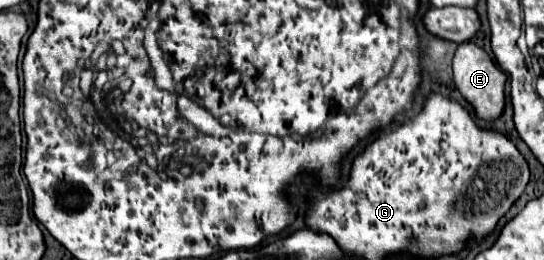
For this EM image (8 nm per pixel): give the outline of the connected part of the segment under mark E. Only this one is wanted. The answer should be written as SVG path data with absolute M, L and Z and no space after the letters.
M471 41L459 45L459 49L455 51L455 57L453 57L453 79L455 79L457 91L465 97L465 101L469 101L473 105L475 115L479 119L491 123L503 115L507 75L491 61L491 57L481 47L477 47Z

